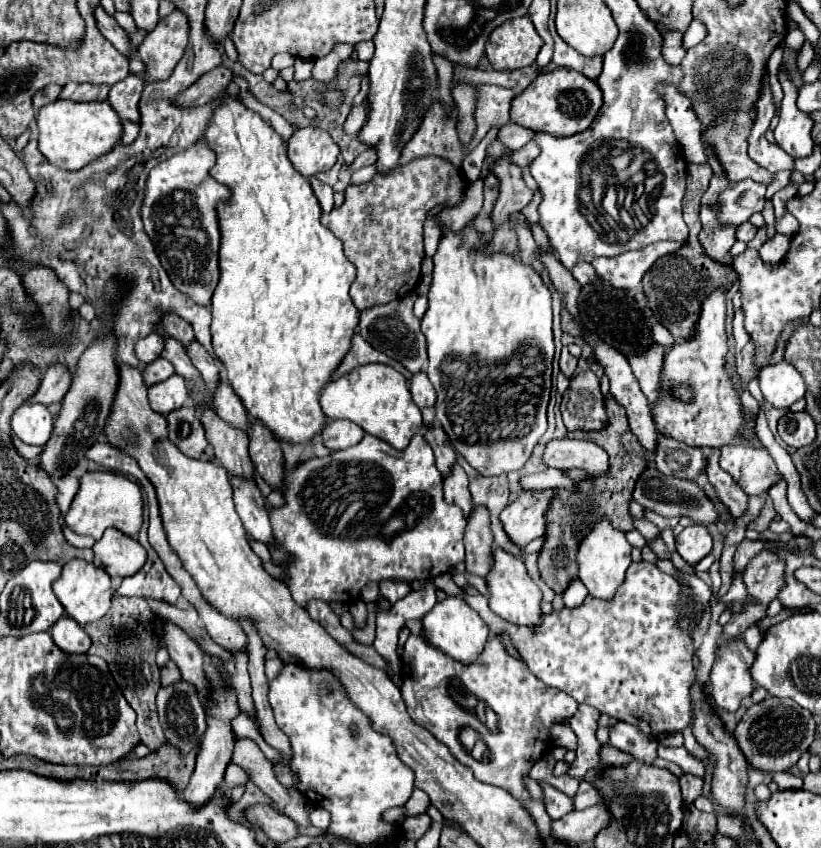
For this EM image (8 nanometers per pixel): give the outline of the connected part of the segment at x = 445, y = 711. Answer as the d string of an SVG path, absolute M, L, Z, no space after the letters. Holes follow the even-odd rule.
M409 635L401 661L401 693L413 721L447 745L463 765L473 769L479 781L503 787L517 799L527 799L529 793L523 785L523 777L529 773L531 765L551 749L549 727L575 715L579 703L567 693L541 683L521 661L507 655L497 637L491 637L481 657L465 667L431 647L421 635ZM487 707L497 713L497 727L493 731L485 725ZM465 727L481 735L489 751L489 761L473 759L461 745L459 733Z

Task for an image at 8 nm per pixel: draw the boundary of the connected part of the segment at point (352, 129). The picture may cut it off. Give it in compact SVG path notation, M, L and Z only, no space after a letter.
M361 103L359 107L355 107L355 109L349 113L343 131L345 131L347 135L351 135L351 137L357 135L359 129L361 129L361 125L365 123L365 119L367 119L367 111L365 111L365 103Z

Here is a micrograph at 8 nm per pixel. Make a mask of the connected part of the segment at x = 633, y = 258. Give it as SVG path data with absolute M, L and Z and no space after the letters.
M651 243L641 251L627 251L617 257L599 257L591 265L597 275L615 289L635 289L655 259L677 251L679 247L683 247L683 243Z

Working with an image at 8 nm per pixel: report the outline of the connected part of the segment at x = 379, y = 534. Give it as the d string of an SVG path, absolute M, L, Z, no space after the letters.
M417 433L403 451L365 435L365 439L349 449L331 451L327 457L315 457L289 469L285 467L283 483L287 485L283 491L285 505L273 507L269 513L273 539L279 545L271 547L271 561L283 569L283 583L293 601L303 609L313 599L325 603L345 601L345 605L351 605L369 581L429 581L465 559L463 533L467 521L459 507L443 499L443 477L435 467L433 451L423 433Z

